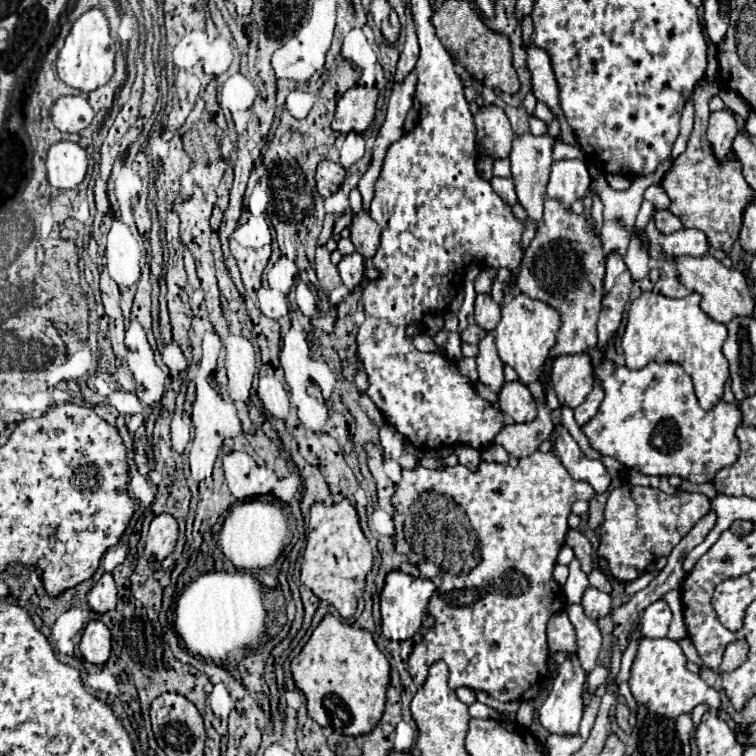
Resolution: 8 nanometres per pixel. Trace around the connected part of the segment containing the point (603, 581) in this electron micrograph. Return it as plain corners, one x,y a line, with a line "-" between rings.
594,568
594,570
588,574
588,582
590,582
594,588
602,590
602,592
610,592
610,582
608,582
608,578
604,576
604,572
602,572
600,568

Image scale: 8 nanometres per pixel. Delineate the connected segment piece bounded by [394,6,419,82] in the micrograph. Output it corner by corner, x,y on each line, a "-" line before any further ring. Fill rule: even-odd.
406,6
407,23
406,23
406,40
402,48
400,59
397,63
395,72
395,81
402,81
416,66
419,58
419,45
413,17
410,16
410,8

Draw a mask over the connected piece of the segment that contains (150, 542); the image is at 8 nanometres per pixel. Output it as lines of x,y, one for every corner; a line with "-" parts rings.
160,514
152,520
150,532
144,546
144,558
154,564
162,562
172,550
178,540
178,524
170,514

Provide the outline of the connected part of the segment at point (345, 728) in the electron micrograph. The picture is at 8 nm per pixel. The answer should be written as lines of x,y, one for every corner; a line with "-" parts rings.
326,614
322,622
312,632
310,640
302,648
302,652
290,664
296,688
306,696
306,708
312,720
316,720
322,728
332,728
336,734
358,736
368,734
380,722
384,714
384,694
390,682
390,664
386,656
378,650
372,634
368,630
356,630
348,624
342,624
336,616

